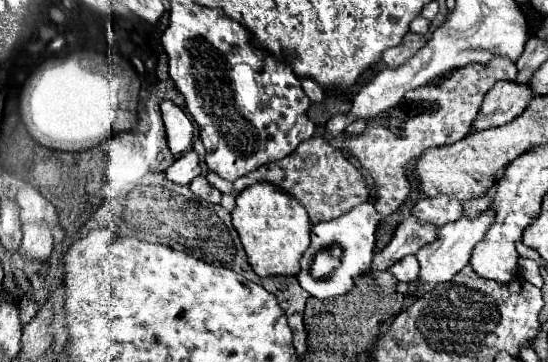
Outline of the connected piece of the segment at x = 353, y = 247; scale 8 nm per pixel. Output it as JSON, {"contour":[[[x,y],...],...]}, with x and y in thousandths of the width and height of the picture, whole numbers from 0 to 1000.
{"contour":[[[659,561],[659,566],[644,572],[644,583],[633,588],[633,594],[622,594],[615,605],[586,610],[586,616],[571,622],[571,633],[568,633],[568,677],[564,677],[557,710],[575,710],[575,699],[582,699],[589,688],[600,688],[604,677],[619,677],[622,693],[626,693],[626,727],[615,743],[608,743],[608,754],[600,765],[586,771],[586,776],[571,771],[568,754],[560,743],[553,743],[542,760],[546,787],[553,787],[557,804],[564,804],[571,820],[582,820],[582,826],[637,815],[644,804],[644,793],[648,793],[644,771],[677,743],[681,682],[684,682],[684,633],[688,633],[692,610],[695,610],[695,594],[684,583],[684,572],[677,561]]]}

